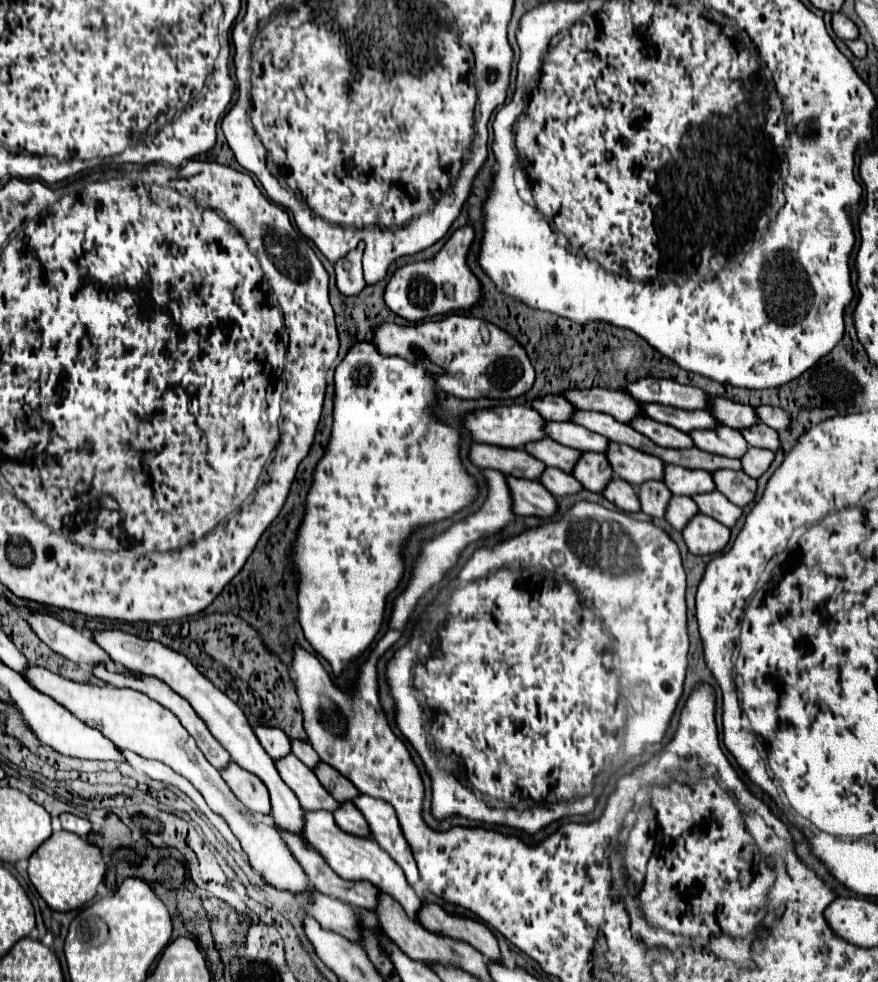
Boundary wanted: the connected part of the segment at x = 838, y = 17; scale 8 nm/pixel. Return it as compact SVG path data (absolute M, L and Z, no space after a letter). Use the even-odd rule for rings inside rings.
M835 12L835 14L833 14L831 28L833 28L835 36L839 36L841 40L855 40L855 38L859 36L857 26L855 26L847 16L843 16L841 12Z

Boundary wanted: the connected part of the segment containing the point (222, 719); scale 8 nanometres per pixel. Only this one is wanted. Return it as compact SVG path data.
M95 630L93 632L93 640L117 664L123 664L125 668L129 668L133 672L155 676L155 678L163 680L165 684L169 684L177 694L181 694L195 708L195 712L205 720L205 724L211 730L211 734L223 744L223 748L227 748L231 758L241 768L247 768L249 772L253 772L255 776L259 776L263 780L263 784L267 786L269 796L271 796L271 814L273 814L273 820L279 826L283 826L283 828L287 828L287 830L291 830L295 834L301 834L303 808L299 806L299 800L295 798L291 788L277 774L277 768L273 766L273 760L267 756L267 752L259 744L259 740L253 734L253 728L249 726L243 710L227 694L223 694L207 676L203 676L189 662L189 658L185 658L181 652L175 652L173 648L161 644L159 640L143 640L143 638L127 634L123 630Z

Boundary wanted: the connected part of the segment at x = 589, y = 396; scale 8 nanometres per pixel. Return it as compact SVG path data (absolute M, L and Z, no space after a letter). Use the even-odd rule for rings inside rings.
M591 388L591 390L565 390L561 394L567 402L571 402L577 410L593 410L615 416L619 422L629 422L639 416L639 402L635 402L623 390L607 390L607 388Z

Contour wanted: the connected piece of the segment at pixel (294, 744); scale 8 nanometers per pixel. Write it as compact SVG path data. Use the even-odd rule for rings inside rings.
M291 740L291 752L309 768L313 768L317 762L319 762L319 756L317 752L311 748L309 742L303 742L303 740Z

